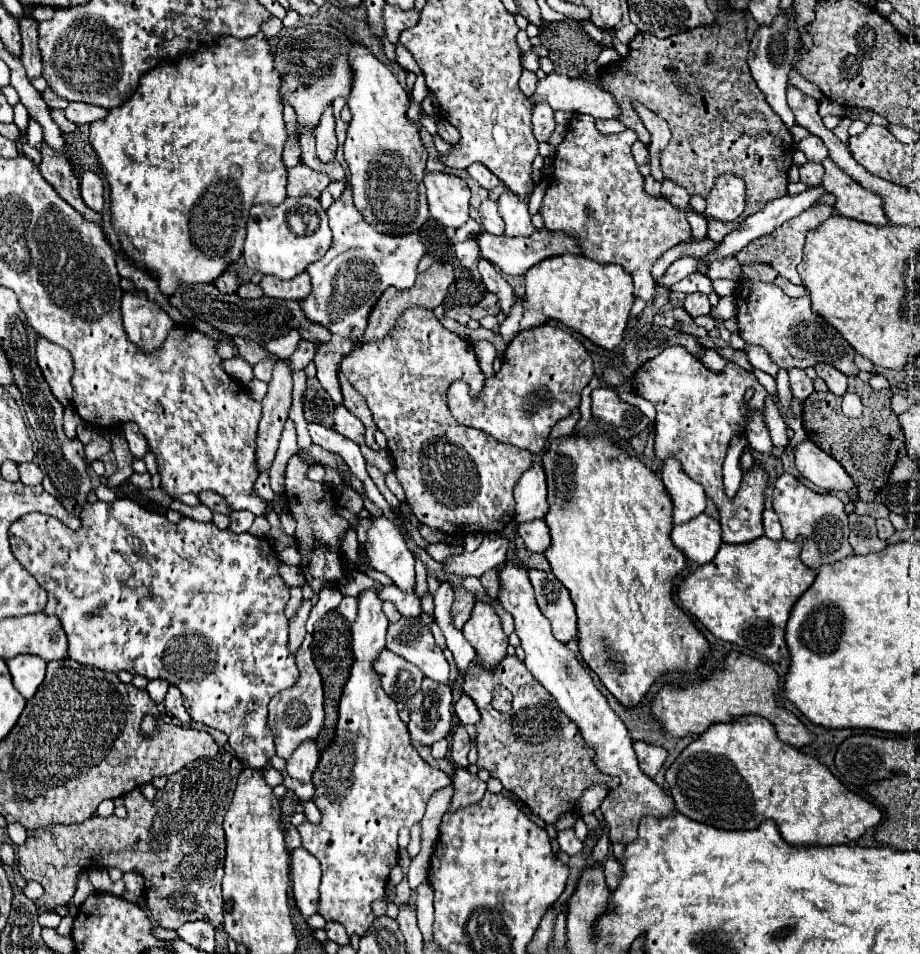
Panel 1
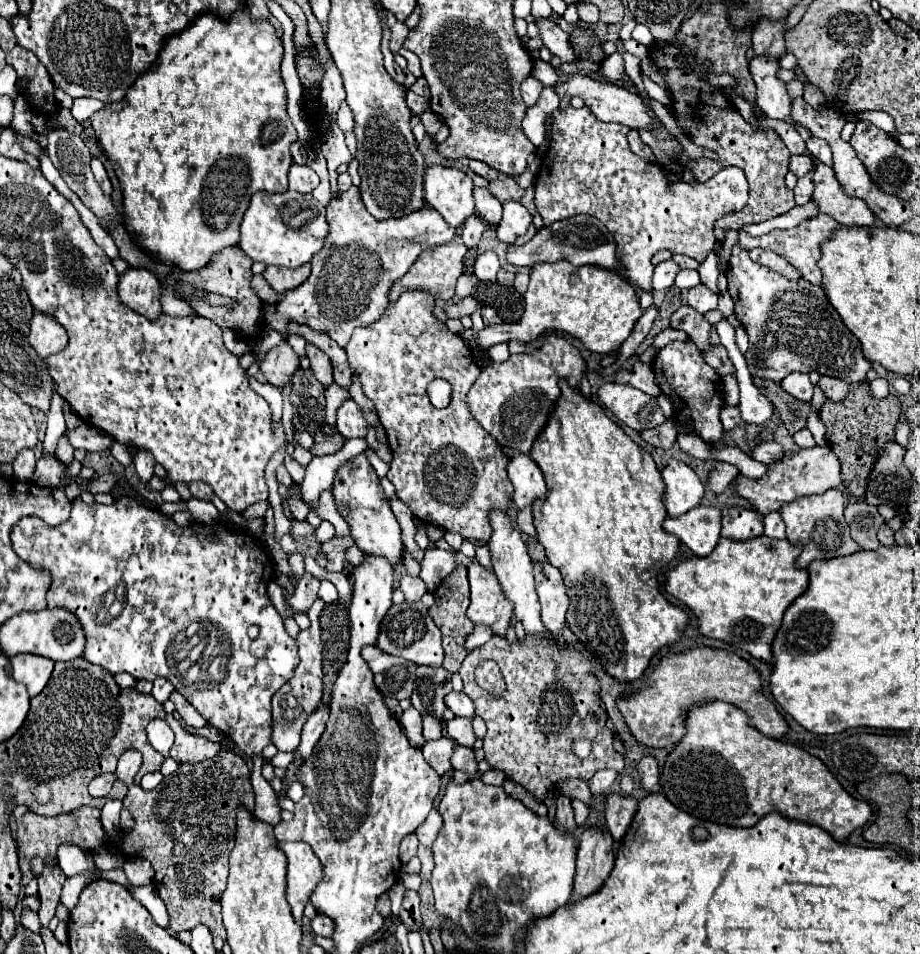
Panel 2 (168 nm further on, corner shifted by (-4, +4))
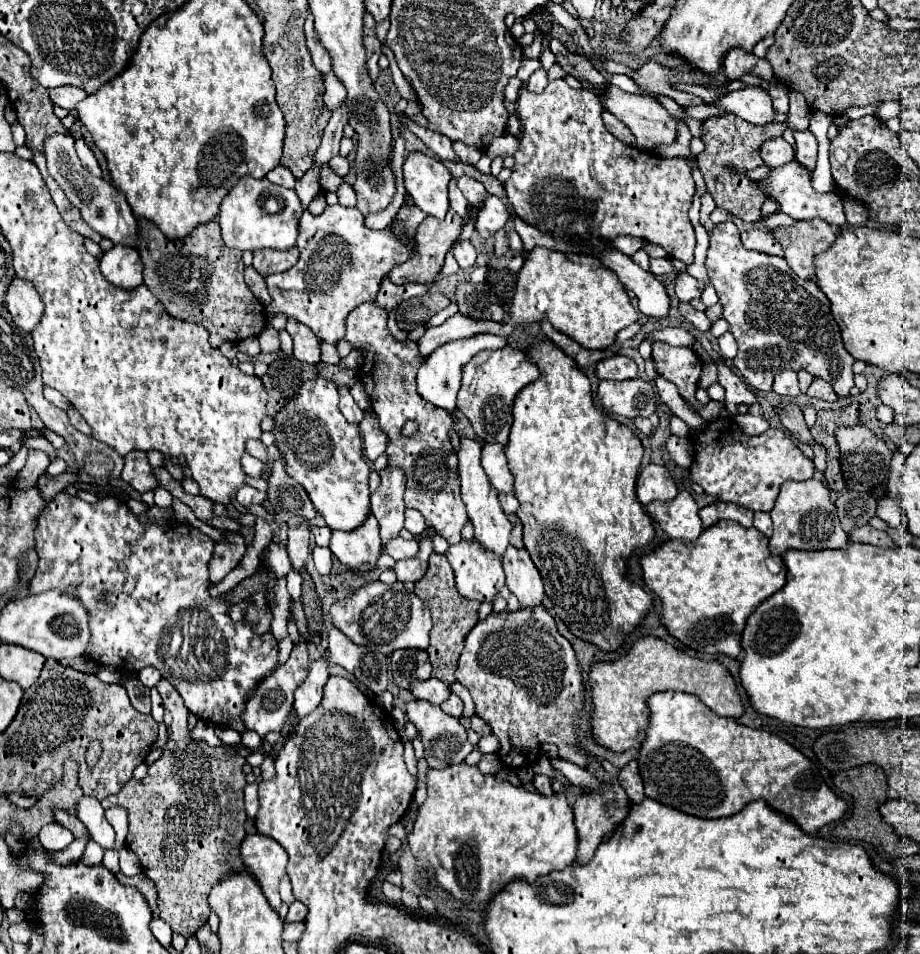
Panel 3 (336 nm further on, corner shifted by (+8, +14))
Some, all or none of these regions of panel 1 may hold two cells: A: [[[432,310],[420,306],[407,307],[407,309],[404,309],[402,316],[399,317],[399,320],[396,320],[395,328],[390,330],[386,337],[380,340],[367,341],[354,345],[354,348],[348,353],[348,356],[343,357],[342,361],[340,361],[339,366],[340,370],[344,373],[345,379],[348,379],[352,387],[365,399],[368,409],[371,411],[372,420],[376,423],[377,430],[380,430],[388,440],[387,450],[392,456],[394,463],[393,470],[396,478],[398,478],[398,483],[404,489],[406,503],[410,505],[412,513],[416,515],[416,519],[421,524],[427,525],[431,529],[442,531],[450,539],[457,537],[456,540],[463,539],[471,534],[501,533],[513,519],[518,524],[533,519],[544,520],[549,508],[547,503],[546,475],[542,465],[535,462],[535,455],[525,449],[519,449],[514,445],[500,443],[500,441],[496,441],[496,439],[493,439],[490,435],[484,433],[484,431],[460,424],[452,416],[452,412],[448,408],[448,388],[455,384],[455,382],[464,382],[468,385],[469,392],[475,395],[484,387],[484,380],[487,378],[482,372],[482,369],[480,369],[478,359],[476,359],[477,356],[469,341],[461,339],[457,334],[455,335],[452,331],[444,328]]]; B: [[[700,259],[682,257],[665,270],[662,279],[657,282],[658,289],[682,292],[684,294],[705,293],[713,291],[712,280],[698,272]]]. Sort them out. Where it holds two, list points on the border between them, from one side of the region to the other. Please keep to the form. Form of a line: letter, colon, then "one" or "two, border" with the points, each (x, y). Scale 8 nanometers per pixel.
A: two, border (534, 461), (519, 476), (512, 491), (515, 519)
B: two, border (697, 271), (688, 273), (680, 280), (677, 280), (669, 289)

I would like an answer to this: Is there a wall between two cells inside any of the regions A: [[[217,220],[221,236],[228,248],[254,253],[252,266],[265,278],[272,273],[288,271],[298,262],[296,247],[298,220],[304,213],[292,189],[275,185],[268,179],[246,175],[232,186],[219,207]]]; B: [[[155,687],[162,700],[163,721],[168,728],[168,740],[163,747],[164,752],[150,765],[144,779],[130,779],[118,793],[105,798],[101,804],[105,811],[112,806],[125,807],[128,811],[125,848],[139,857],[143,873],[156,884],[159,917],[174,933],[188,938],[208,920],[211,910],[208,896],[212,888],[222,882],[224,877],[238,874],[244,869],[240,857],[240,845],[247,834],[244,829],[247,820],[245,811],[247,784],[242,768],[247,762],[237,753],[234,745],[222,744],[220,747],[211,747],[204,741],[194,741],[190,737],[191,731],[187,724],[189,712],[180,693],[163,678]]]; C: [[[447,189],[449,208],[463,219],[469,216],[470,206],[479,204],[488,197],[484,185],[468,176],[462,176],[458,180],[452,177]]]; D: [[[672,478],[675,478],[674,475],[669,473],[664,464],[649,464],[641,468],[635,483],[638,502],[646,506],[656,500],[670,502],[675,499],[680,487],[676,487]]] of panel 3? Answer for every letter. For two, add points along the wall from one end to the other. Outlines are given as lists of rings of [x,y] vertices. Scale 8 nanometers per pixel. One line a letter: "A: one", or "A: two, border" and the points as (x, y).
A: two, border (295, 246), (283, 250), (265, 247), (258, 248), (253, 252)
B: one
C: two, border (457, 180), (456, 186), (467, 200), (469, 206)
D: one

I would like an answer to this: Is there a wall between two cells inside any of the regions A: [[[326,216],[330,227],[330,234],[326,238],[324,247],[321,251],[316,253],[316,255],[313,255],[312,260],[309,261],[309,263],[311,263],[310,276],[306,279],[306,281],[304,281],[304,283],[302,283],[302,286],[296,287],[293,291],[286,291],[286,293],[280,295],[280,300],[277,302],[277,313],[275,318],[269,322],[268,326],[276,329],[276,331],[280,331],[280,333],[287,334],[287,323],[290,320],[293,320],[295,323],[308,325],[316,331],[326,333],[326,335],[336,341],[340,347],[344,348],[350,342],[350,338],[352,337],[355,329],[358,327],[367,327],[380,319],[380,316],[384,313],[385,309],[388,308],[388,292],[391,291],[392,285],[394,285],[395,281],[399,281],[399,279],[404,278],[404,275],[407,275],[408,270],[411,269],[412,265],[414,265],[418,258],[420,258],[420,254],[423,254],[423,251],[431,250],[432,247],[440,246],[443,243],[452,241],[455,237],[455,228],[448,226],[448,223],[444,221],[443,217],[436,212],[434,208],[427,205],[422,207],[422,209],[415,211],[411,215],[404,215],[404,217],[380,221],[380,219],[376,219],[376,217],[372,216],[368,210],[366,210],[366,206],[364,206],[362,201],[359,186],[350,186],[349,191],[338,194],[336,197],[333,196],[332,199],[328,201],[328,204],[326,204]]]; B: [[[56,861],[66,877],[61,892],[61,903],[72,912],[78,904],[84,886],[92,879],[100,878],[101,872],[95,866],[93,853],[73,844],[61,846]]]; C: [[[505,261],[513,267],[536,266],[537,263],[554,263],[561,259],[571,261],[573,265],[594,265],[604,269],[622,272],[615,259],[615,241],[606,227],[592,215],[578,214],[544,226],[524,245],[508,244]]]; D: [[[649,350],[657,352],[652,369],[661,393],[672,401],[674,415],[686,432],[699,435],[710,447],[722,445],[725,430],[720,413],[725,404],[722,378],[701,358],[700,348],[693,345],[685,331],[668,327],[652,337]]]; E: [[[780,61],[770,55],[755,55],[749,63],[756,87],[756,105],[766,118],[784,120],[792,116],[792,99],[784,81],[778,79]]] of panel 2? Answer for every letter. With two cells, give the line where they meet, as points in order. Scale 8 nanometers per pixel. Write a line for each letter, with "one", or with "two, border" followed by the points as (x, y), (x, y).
A: one
B: two, border (96, 870), (91, 872), (84, 871), (66, 878)
C: one
D: two, border (690, 342), (675, 340), (669, 342), (657, 352)
E: one

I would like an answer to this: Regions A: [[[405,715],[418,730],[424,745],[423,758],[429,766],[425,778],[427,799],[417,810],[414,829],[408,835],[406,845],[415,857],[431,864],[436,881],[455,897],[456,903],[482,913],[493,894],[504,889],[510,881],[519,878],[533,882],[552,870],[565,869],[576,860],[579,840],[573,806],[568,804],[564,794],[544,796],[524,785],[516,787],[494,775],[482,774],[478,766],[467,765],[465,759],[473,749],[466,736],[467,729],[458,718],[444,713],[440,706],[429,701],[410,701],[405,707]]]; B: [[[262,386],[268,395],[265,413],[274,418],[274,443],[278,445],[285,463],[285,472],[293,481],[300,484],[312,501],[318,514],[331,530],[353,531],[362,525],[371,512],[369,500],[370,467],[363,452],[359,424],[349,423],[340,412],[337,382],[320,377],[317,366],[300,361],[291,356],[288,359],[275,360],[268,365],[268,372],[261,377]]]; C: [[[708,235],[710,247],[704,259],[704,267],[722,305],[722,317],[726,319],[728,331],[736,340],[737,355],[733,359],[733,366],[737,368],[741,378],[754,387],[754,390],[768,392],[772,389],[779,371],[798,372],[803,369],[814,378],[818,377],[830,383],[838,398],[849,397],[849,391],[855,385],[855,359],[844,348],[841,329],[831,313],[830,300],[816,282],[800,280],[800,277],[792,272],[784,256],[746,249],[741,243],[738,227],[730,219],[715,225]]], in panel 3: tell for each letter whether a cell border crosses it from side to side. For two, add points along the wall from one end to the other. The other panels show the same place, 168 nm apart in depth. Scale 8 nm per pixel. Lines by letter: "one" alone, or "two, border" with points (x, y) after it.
A: two, border (464, 762), (446, 765), (429, 768)
B: two, border (318, 375), (306, 380), (296, 390), (296, 393), (273, 415), (274, 417)
C: one

